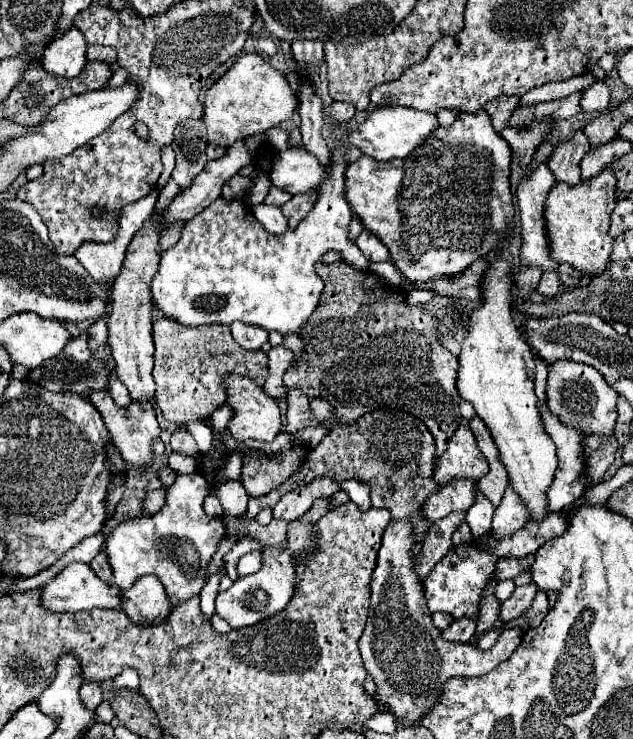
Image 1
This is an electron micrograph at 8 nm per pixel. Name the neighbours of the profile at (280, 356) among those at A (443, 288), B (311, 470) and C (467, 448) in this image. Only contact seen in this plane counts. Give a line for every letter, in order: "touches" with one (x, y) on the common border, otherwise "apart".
A: apart
B: apart
C: apart

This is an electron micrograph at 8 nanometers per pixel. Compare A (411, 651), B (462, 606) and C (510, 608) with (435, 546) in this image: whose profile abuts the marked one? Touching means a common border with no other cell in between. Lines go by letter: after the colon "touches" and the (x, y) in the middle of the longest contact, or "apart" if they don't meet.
A: touches (416, 568)
B: touches (438, 562)
C: apart

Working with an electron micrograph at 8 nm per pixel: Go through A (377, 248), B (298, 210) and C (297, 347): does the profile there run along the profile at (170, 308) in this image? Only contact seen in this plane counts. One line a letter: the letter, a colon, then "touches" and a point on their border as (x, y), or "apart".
A: touches (362, 252)
B: touches (307, 213)
C: touches (291, 333)

